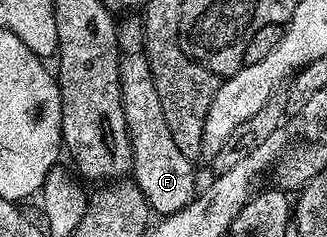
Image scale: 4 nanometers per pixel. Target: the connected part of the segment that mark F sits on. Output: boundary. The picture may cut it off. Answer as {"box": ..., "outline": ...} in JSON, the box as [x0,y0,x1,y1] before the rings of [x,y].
{"box":[118,16,195,216],"outline":[[[127,16],[118,23],[119,32],[119,83],[121,84],[121,104],[125,112],[125,124],[131,137],[131,174],[135,185],[141,188],[145,200],[156,215],[166,216],[185,208],[195,198],[195,170],[191,167],[192,159],[181,154],[181,148],[173,141],[173,132],[169,132],[169,124],[165,124],[165,112],[161,112],[161,96],[157,96],[153,84],[153,72],[149,68],[149,60],[143,53],[143,24],[138,17]]]}

